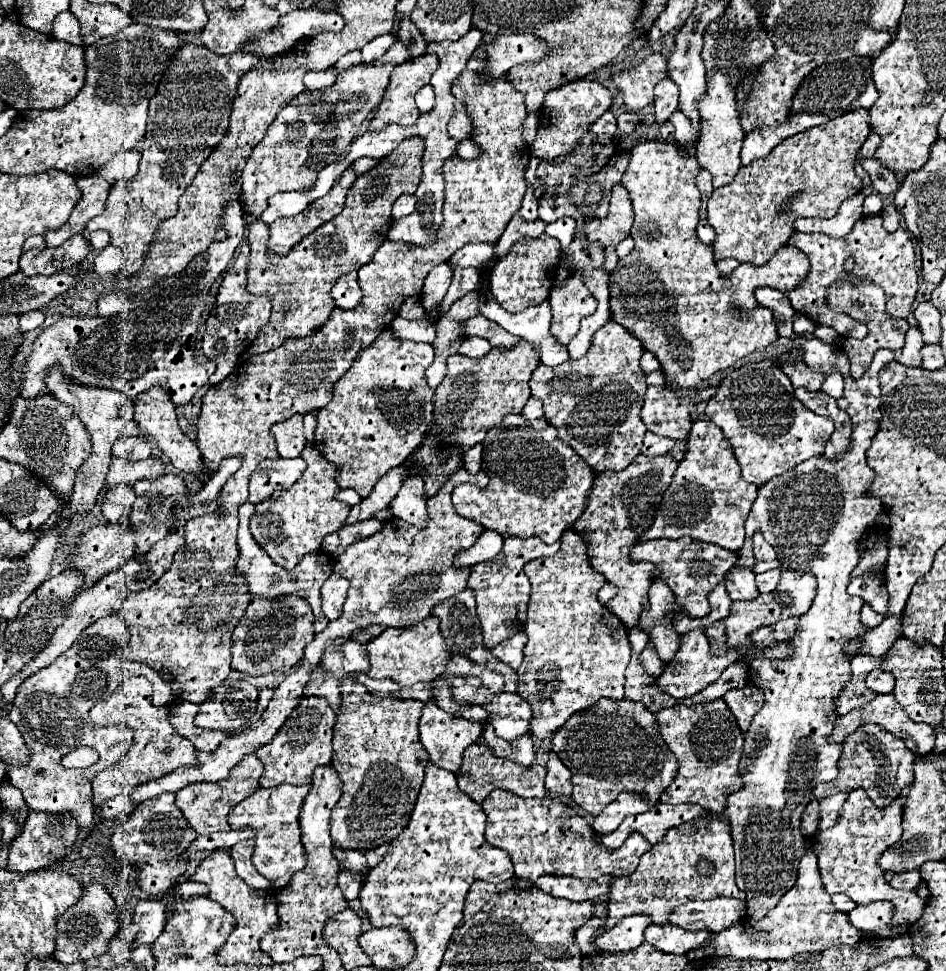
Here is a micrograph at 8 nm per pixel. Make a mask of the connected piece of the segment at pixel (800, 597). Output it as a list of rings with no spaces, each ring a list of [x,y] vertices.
[[[782,570],[782,580],[778,584],[778,588],[774,592],[768,594],[760,594],[756,600],[748,600],[748,602],[734,602],[730,616],[724,618],[726,622],[726,634],[728,634],[728,644],[732,648],[744,648],[748,654],[746,657],[749,660],[757,658],[766,659],[784,659],[789,657],[793,650],[788,643],[778,643],[768,650],[758,650],[748,640],[748,634],[760,626],[766,624],[774,624],[778,620],[786,620],[790,616],[802,616],[810,604],[814,602],[816,596],[816,578],[814,574],[808,572],[796,572],[796,570]]]

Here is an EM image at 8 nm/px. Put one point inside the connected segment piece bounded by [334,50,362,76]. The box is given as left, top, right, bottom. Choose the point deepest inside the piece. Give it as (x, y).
(351, 58)

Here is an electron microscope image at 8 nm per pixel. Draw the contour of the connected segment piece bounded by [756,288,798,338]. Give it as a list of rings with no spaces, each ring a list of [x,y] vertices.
[[[760,288],[756,292],[756,300],[770,308],[778,318],[782,318],[782,324],[778,326],[778,334],[780,336],[786,336],[786,338],[798,338],[798,334],[792,330],[792,316],[794,316],[794,310],[788,302],[788,298],[784,296],[784,292],[780,290],[772,290],[772,288]]]

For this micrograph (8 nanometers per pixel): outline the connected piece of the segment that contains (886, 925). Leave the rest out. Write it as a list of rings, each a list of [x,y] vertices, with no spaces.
[[[874,902],[868,906],[856,906],[848,916],[856,928],[860,928],[864,932],[876,932],[880,938],[902,936],[906,932],[906,928],[902,928],[900,932],[890,930],[890,922],[888,922],[890,914],[892,914],[890,902]]]

